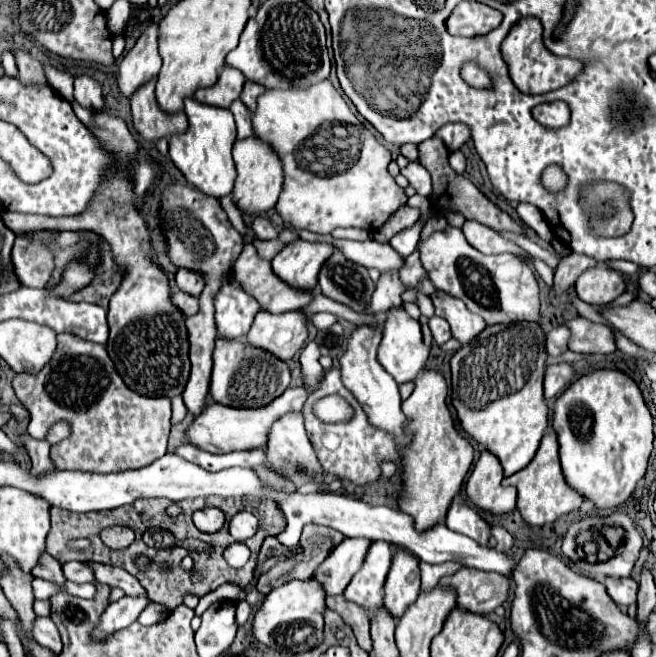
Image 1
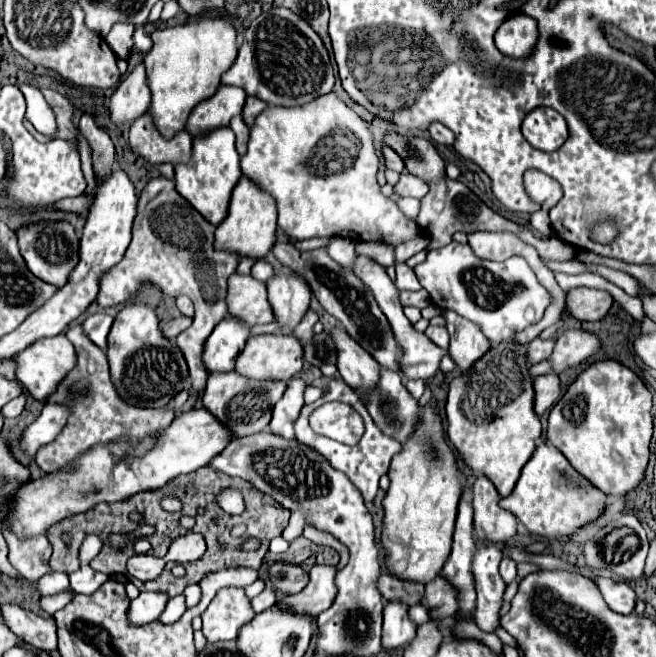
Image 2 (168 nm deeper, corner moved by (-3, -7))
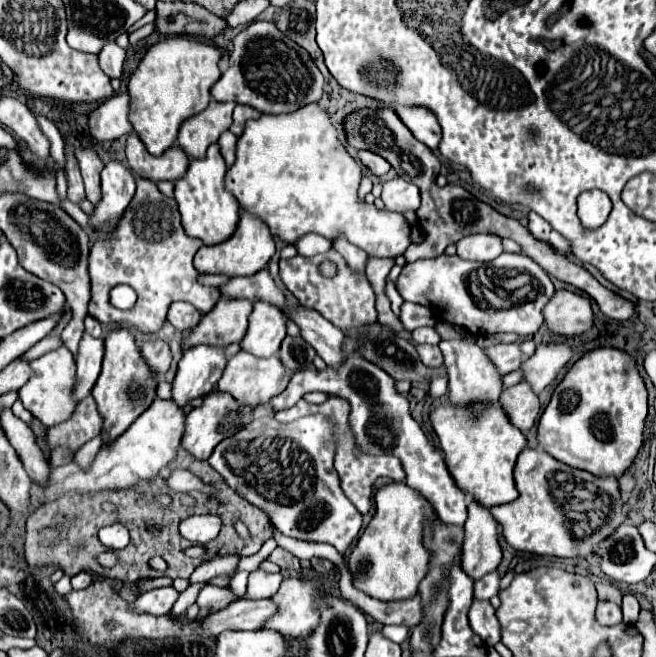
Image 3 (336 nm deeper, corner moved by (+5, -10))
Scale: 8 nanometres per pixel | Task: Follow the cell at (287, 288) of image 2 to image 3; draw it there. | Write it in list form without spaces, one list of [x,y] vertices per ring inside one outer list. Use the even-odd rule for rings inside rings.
[[[256,302],[248,318],[246,336],[240,342],[240,348],[258,356],[270,358],[280,350],[280,344],[286,336],[286,318],[284,314],[266,302]]]

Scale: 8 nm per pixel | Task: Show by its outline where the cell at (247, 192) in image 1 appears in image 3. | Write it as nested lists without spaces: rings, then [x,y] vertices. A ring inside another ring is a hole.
[[[242,210],[234,236],[216,246],[202,246],[194,258],[194,268],[200,274],[224,274],[228,278],[252,276],[252,274],[260,272],[262,268],[266,268],[266,264],[272,256],[274,256],[274,240],[272,240],[268,226],[260,218]]]

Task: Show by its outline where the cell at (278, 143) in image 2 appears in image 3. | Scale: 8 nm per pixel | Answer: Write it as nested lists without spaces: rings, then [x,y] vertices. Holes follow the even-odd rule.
[[[308,104],[290,114],[262,114],[258,120],[246,122],[244,134],[238,138],[236,144],[236,160],[226,172],[224,186],[238,200],[242,210],[264,220],[272,236],[278,236],[288,244],[294,244],[308,232],[316,232],[328,240],[334,240],[336,234],[344,234],[368,256],[392,258],[404,254],[404,250],[410,246],[410,222],[404,214],[376,210],[376,206],[360,202],[356,194],[360,180],[362,168],[336,138],[336,130],[328,112],[322,110],[318,104]]]

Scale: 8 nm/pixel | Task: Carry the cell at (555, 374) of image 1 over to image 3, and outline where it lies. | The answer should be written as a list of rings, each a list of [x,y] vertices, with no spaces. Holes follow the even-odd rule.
[[[520,382],[512,388],[506,388],[502,392],[498,404],[502,406],[502,410],[506,410],[510,424],[516,426],[522,434],[526,434],[534,426],[538,412],[540,412],[538,396],[524,382]]]

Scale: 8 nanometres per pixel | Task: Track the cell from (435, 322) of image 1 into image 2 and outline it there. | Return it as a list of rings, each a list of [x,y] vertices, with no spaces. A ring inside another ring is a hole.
[[[428,327],[426,331],[424,331],[438,347],[442,347],[442,349],[448,349],[448,331],[446,331],[446,327]]]

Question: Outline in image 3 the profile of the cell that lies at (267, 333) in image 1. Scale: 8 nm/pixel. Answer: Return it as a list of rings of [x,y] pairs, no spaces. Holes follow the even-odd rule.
[[[240,350],[236,356],[232,356],[228,360],[228,364],[222,372],[222,378],[218,380],[216,390],[224,392],[224,394],[230,394],[236,402],[242,402],[246,406],[258,406],[258,404],[264,404],[270,398],[278,396],[286,388],[286,384],[290,380],[290,374],[292,372],[282,366],[278,356],[254,358],[252,354],[246,354],[244,350]]]

